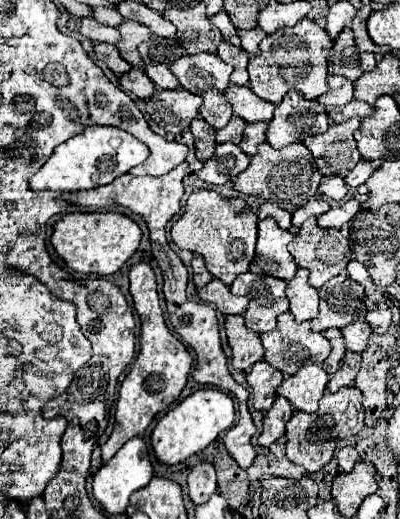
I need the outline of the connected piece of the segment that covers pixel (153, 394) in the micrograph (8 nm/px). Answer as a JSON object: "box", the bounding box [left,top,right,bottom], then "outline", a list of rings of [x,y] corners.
{"box":[102,262,192,464],"outline":[[[138,262],[130,270],[130,294],[134,298],[134,308],[142,320],[140,328],[140,354],[128,372],[126,380],[120,386],[120,396],[116,404],[116,424],[102,446],[102,462],[106,464],[132,436],[142,436],[144,430],[150,426],[150,422],[156,418],[156,414],[168,410],[180,396],[182,388],[186,386],[190,368],[192,368],[192,356],[188,354],[186,346],[166,328],[164,316],[158,302],[156,292],[156,276],[154,270]]]}

